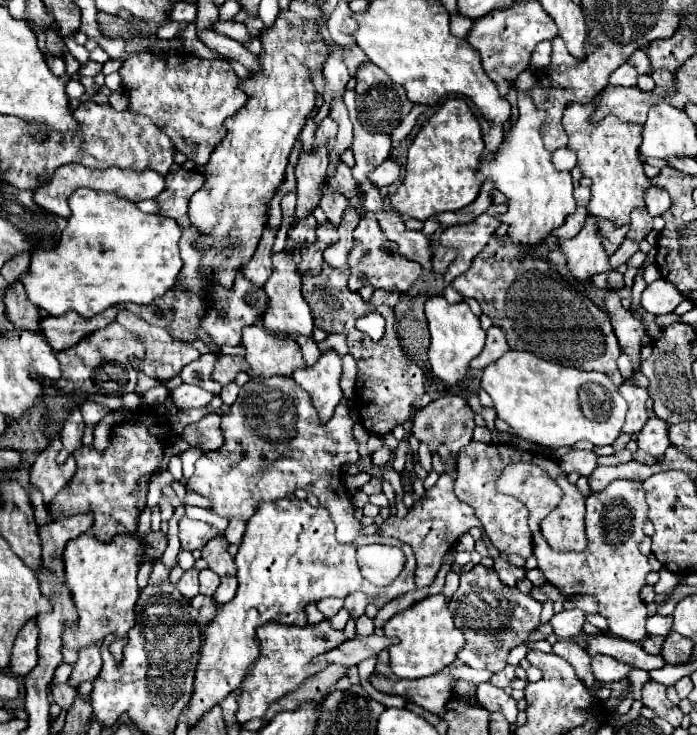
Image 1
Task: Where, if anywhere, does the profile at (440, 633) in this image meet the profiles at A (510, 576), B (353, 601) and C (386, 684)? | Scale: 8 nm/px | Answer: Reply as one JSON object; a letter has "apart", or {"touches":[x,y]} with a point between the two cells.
{"A":"apart","B":"apart","C":{"touches":[423,677]}}

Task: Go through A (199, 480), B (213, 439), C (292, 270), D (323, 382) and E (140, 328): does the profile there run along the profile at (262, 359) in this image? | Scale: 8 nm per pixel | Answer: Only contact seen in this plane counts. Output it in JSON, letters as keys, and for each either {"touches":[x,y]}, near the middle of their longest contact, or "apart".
{"A":{"touches":[271,376]},"B":"apart","C":{"touches":[275,333]},"D":{"touches":[298,369]},"E":"apart"}

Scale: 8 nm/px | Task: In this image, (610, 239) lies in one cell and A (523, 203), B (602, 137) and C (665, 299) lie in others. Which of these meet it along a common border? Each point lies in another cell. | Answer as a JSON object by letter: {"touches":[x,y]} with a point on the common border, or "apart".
{"A":"apart","B":{"touches":[612,222]},"C":"apart"}

